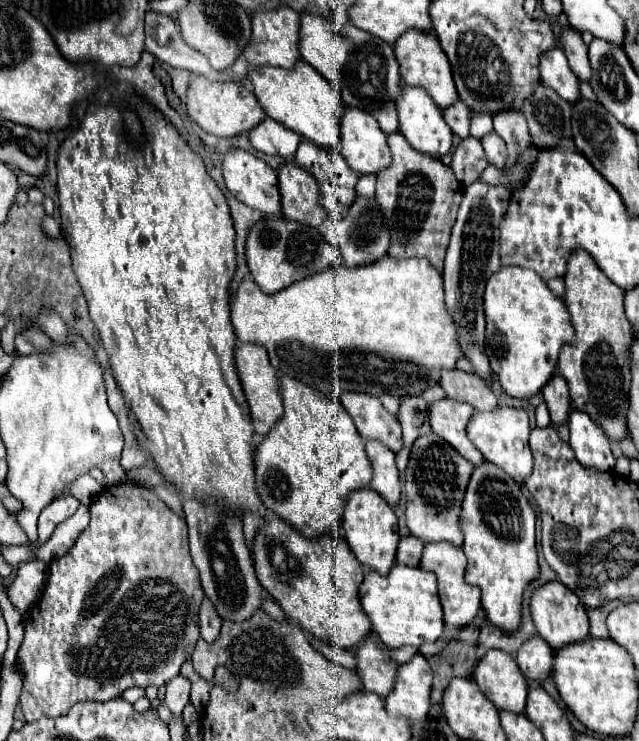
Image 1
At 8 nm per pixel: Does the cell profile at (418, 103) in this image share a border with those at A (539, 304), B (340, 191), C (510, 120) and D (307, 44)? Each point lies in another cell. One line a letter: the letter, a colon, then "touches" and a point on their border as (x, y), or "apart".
A: apart
B: apart
C: apart
D: touches (395, 107)

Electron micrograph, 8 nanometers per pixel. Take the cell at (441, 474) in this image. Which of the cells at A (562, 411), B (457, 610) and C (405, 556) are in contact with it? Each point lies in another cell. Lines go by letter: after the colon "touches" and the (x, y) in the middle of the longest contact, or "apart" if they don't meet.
A: apart
B: touches (444, 540)
C: touches (417, 537)

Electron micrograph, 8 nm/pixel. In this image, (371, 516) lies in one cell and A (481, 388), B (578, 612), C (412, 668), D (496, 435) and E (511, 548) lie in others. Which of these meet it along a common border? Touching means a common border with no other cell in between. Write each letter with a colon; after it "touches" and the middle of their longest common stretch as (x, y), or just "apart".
A: apart
B: apart
C: apart
D: apart
E: apart

